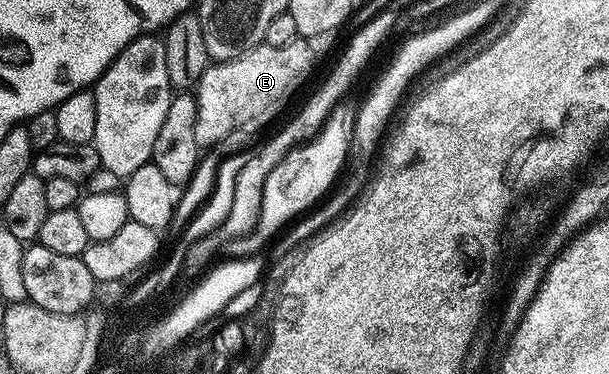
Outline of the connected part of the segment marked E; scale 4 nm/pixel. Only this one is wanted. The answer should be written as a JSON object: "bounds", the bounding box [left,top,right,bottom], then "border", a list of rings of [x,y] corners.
{"bounds":[196,39,314,150],"border":[[[306,39],[284,43],[284,47],[263,43],[230,61],[207,65],[196,86],[196,143],[199,150],[210,149],[232,131],[240,128],[258,131],[261,125],[268,124],[309,79],[314,69],[314,49],[310,45],[313,44]]]}

